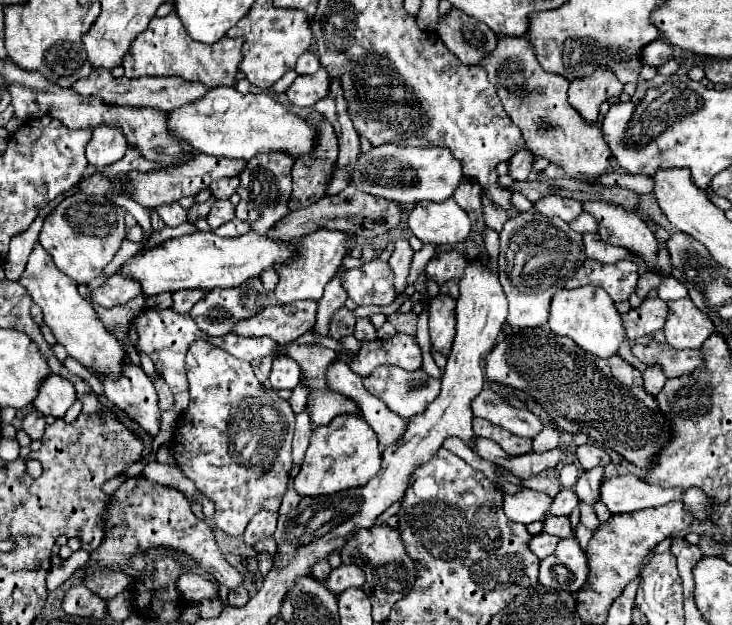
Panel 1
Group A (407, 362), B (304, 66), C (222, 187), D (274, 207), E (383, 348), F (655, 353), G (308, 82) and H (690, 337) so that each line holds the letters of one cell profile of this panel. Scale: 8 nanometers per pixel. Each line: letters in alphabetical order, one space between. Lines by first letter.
A E
B
C
D
F
G
H

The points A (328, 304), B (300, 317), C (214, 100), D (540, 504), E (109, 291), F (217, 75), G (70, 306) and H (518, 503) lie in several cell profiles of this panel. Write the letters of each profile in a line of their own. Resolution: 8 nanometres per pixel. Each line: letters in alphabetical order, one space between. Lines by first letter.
A
B
C
D H
E
F
G

